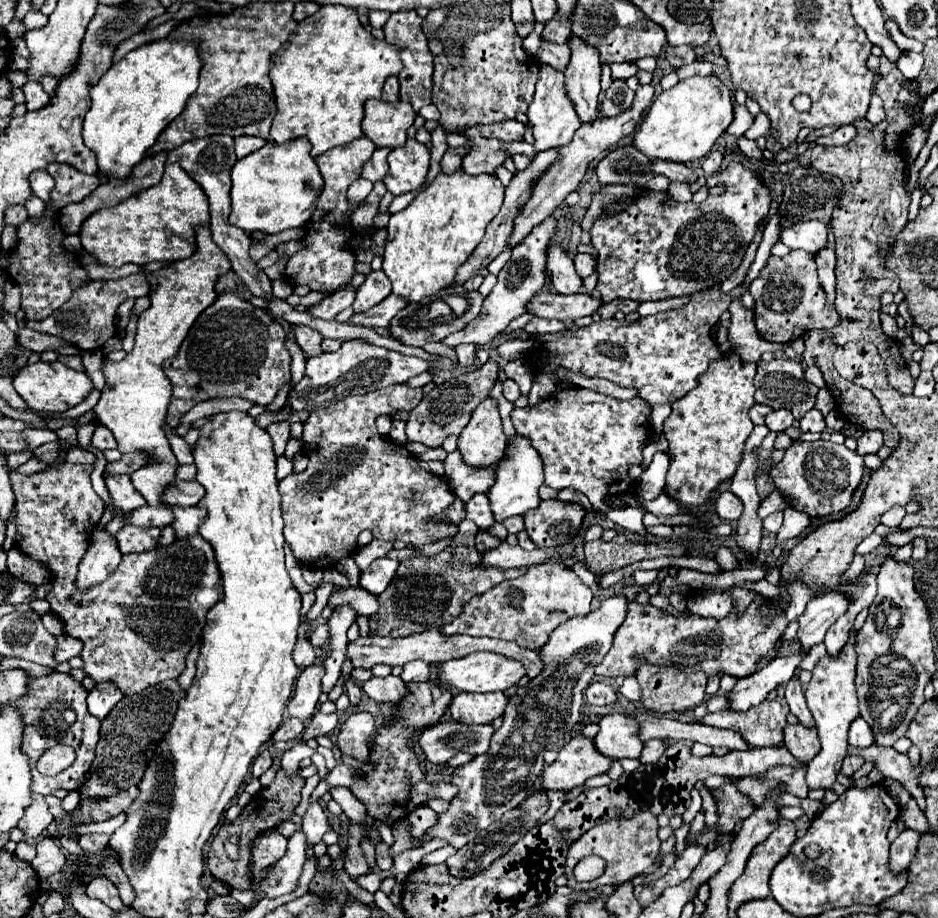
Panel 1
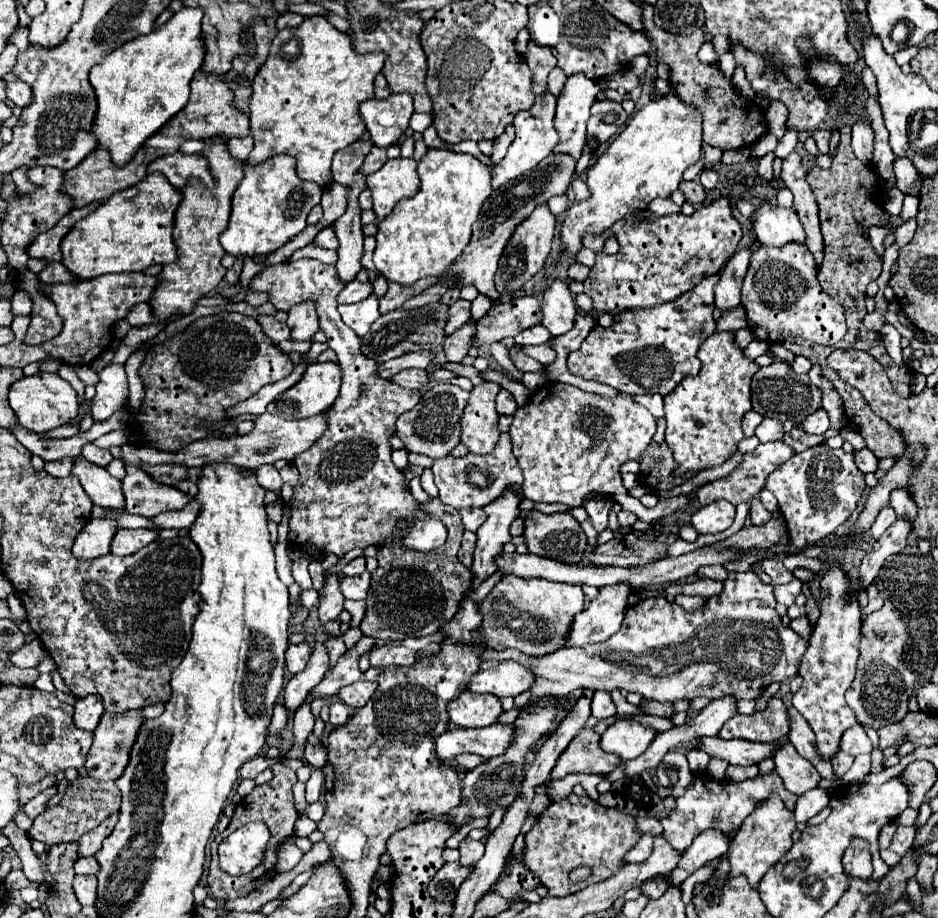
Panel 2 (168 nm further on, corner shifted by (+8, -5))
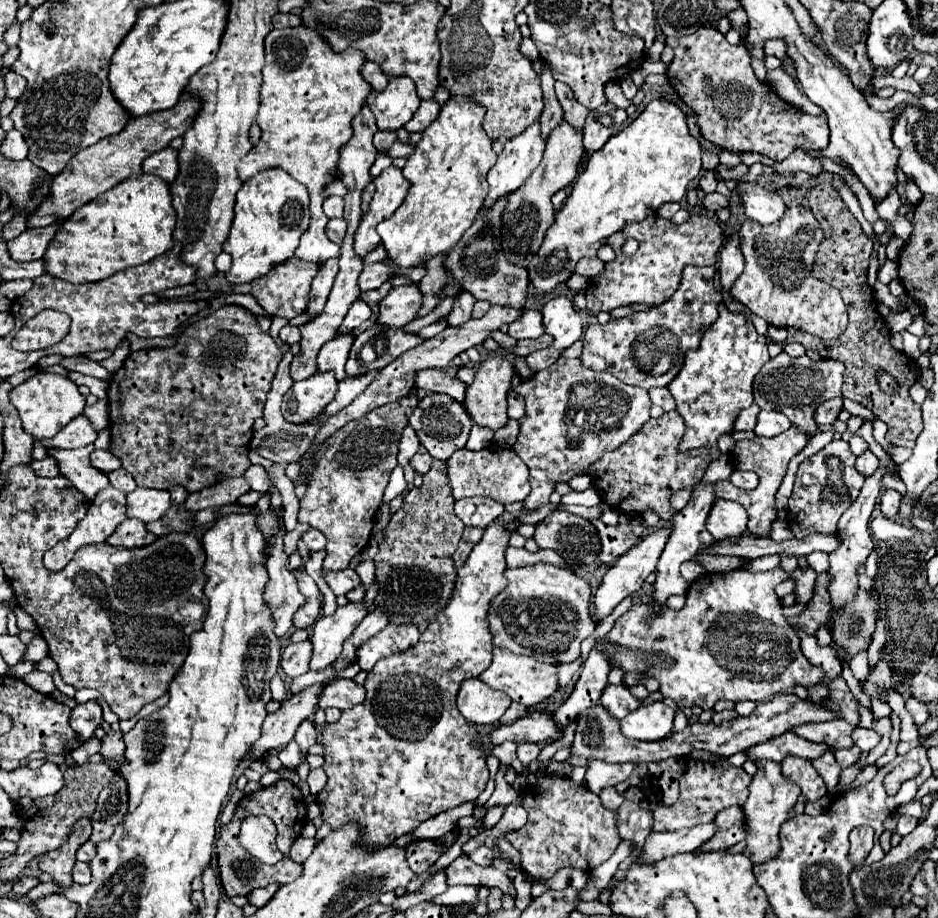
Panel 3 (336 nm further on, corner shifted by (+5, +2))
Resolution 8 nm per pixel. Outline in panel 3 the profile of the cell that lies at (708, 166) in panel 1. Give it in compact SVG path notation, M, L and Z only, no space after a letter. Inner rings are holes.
M705 171L705 173L701 175L701 179L699 179L699 189L701 189L703 193L713 193L715 187L717 187L717 177L715 177L715 173L713 173L713 171Z

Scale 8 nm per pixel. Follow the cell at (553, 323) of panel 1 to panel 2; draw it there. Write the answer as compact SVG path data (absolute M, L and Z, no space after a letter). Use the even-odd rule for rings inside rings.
M540 324L540 326L532 326L524 332L520 332L514 340L516 340L518 346L524 346L524 344L534 344L536 346L536 344L544 344L548 338L550 338L550 332Z

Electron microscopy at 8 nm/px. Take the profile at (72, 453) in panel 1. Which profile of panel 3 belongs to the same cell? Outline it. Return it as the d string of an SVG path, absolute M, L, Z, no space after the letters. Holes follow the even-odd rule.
M45 457L41 461L33 461L31 469L39 477L57 477L59 475L59 471L55 471L55 461L51 461L51 457Z

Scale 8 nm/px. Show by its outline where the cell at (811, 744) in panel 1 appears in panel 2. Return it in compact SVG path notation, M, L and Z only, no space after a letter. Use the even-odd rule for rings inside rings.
M790 742L776 750L774 762L776 762L776 772L780 772L784 780L784 786L798 796L816 788L820 782L820 774L814 768L814 764L810 760L804 760L798 754L798 750L792 748Z

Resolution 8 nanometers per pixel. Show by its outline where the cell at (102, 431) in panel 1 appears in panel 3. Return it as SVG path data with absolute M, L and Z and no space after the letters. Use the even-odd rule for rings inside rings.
M107 449L93 451L93 453L91 453L91 465L93 465L97 471L105 473L105 475L109 475L111 471L115 471L115 469L121 467L119 461L115 461L115 457L111 457L111 453L107 453Z

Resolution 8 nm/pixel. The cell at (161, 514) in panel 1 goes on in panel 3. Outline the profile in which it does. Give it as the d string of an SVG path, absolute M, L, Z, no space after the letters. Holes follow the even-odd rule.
M243 477L225 479L225 481L221 481L221 483L213 485L213 487L201 489L199 493L191 493L183 505L189 511L201 511L201 509L207 509L207 507L221 507L221 505L235 503L249 489L251 487Z

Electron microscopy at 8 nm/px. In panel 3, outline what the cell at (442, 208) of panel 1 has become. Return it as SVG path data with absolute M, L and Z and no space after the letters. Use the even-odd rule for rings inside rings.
M449 97L439 117L421 133L421 141L415 145L415 151L407 157L407 165L403 167L403 177L411 183L409 193L403 205L389 217L377 225L377 233L381 235L381 243L387 249L387 255L393 263L401 267L419 267L425 265L437 253L447 253L457 245L461 235L473 225L477 211L483 205L483 197L487 197L487 173L495 165L495 151L491 149L491 139L483 131L483 115L485 107L471 97Z

